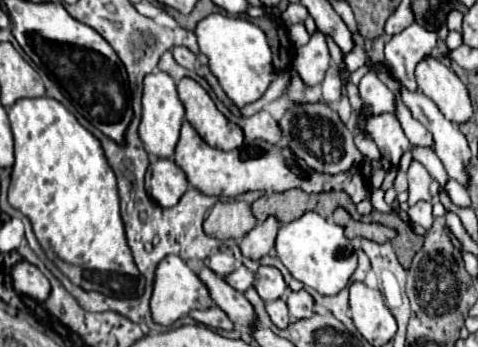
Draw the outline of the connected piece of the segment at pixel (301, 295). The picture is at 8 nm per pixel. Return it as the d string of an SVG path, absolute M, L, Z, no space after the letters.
M304 289L298 293L290 293L286 299L286 305L294 319L306 319L314 315L314 299Z

